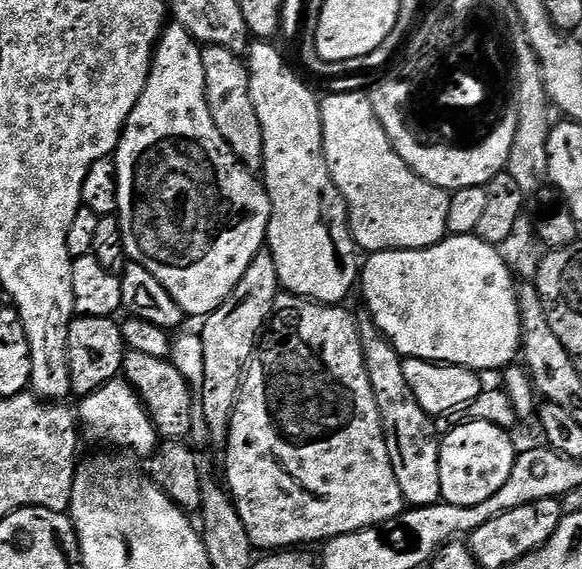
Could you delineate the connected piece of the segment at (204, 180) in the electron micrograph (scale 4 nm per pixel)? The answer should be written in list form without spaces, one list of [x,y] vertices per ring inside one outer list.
[[[165,26],[152,55],[146,89],[142,89],[142,97],[138,97],[138,105],[134,105],[114,152],[118,181],[116,209],[124,238],[123,254],[154,273],[188,317],[207,317],[230,297],[234,285],[242,281],[242,273],[250,269],[250,261],[265,246],[272,216],[263,182],[252,176],[255,174],[241,163],[222,133],[218,133],[218,125],[210,117],[205,89],[201,44],[184,27]]]

